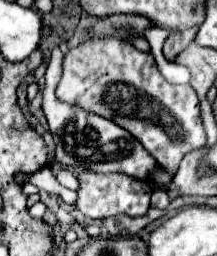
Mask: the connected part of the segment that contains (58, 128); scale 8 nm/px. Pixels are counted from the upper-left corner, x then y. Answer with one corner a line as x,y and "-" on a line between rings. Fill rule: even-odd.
55,48
45,72
45,90
43,90
43,112
57,146
53,160
61,164
63,168
73,168
73,170
85,168
85,170
93,170
101,174
123,172
141,182
151,182
157,170
161,168
153,162
153,156
141,146
141,142
137,142
137,138
133,138
125,128
117,126
111,120
105,120
97,114
89,114
77,106
69,106
57,100
55,86
62,76
62,60
63,56
59,48

